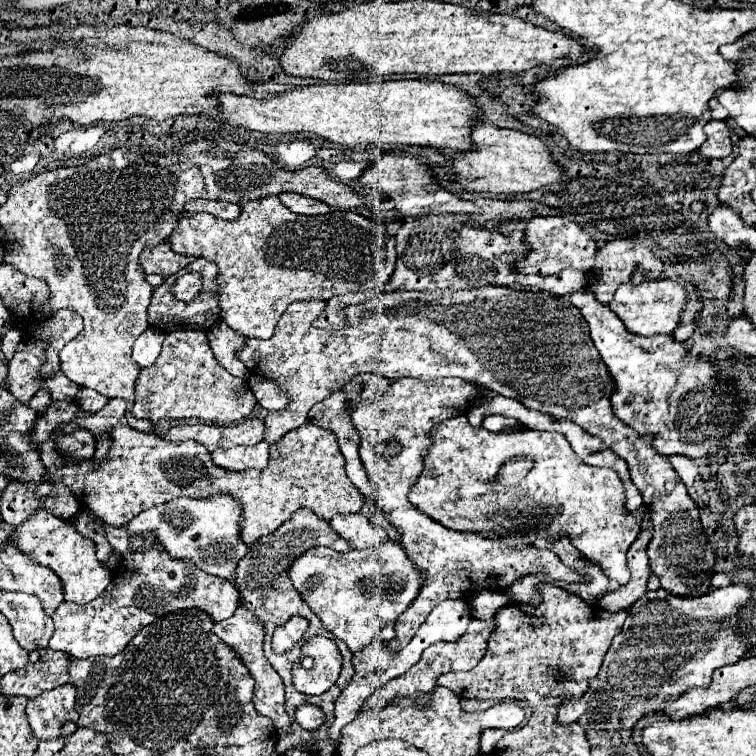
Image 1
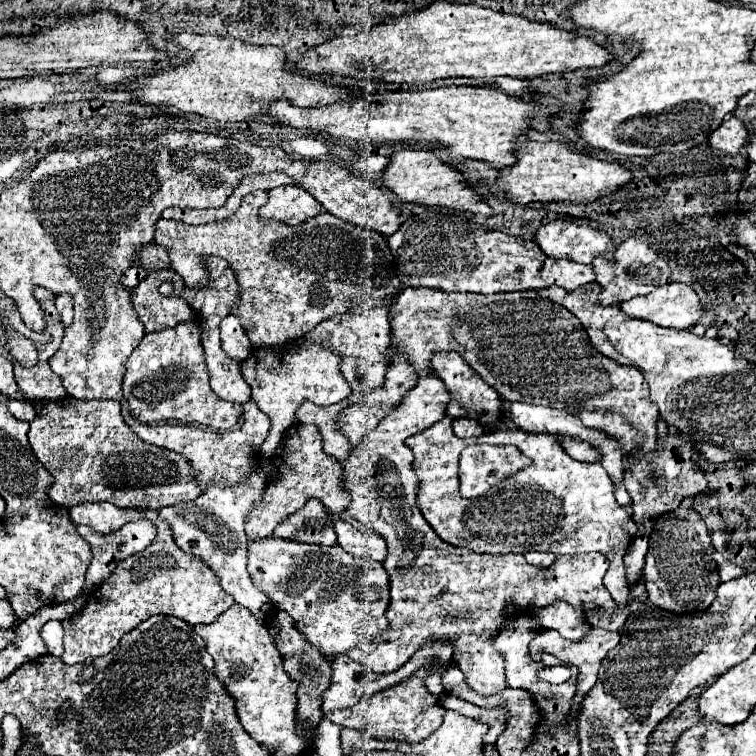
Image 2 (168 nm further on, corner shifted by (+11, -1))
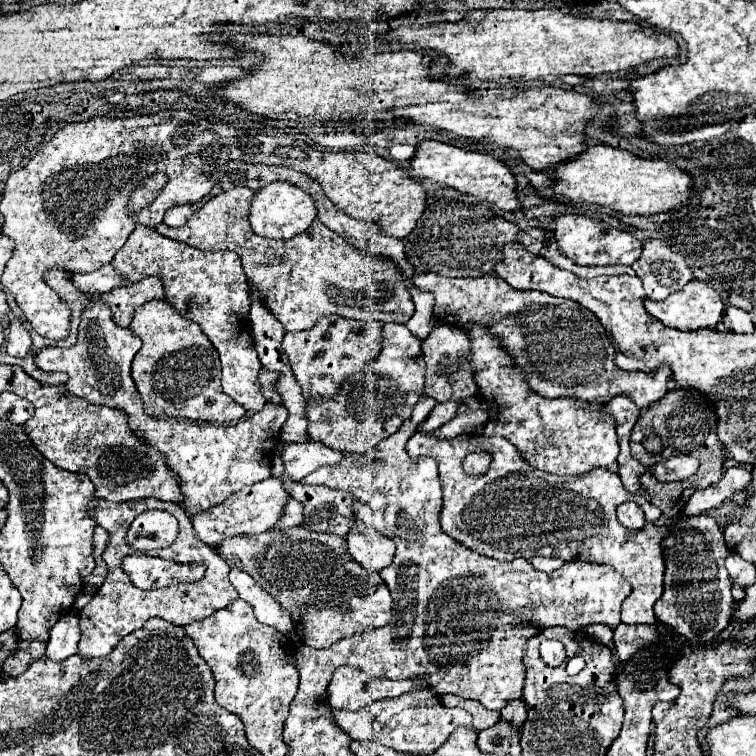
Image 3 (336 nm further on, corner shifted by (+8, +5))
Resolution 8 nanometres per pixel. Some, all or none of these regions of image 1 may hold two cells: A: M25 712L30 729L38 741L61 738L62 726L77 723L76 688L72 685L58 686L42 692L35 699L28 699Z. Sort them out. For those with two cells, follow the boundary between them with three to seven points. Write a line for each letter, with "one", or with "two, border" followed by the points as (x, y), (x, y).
A: one

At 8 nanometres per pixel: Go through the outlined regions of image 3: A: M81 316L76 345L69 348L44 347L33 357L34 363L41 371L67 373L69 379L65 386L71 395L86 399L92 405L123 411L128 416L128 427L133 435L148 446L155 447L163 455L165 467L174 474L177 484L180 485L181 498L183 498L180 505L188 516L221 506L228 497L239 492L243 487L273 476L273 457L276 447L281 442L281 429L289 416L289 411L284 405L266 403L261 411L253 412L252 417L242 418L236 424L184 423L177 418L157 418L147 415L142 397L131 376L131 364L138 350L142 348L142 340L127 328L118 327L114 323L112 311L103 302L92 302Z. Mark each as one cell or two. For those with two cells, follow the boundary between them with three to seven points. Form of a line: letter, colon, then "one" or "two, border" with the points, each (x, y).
A: one

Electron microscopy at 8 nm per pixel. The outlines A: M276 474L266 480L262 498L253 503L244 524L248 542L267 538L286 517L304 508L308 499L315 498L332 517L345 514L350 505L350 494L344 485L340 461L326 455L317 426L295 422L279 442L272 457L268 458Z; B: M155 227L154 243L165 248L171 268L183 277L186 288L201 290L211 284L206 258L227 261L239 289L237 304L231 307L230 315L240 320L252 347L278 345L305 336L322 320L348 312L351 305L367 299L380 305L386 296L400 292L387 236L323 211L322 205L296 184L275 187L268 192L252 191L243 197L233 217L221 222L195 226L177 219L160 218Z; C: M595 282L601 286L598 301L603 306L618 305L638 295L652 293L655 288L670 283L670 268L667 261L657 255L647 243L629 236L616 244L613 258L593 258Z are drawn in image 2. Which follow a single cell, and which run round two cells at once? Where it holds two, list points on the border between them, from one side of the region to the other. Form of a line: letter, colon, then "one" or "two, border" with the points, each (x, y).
A: one
B: two, border (268, 192), (267, 200), (258, 209), (263, 218), (294, 225), (322, 212)
C: one

